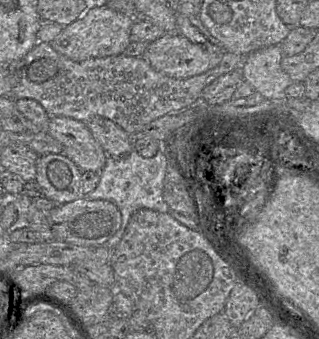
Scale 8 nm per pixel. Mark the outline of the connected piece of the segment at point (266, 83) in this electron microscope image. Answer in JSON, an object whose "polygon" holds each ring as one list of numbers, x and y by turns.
{"polygon":[[280,45,267,46,250,53,242,65,243,79,267,99,286,98,285,90,292,80,281,67,283,57]]}

